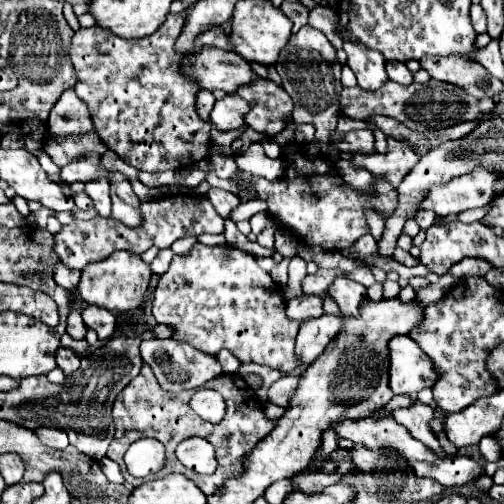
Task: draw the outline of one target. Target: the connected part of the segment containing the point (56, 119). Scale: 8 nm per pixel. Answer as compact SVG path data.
M64 90L56 106L50 110L48 132L52 136L68 136L68 134L84 134L92 128L94 126L86 104L76 96L74 90Z

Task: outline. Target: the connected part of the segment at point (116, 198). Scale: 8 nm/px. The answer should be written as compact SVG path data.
M108 172L110 182L110 196L112 196L112 218L124 222L126 226L134 228L140 224L140 200L132 190L130 180L118 172Z

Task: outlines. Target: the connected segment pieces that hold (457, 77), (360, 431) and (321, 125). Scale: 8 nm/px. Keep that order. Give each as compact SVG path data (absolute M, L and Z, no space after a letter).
M444 56L444 58L422 58L420 66L436 80L452 82L464 88L476 98L496 96L502 90L502 82L488 74L488 70L464 56Z
M384 412L382 418L376 418L374 416L368 416L368 418L360 418L360 420L344 420L344 422L336 422L336 426L332 426L334 432L342 438L348 438L352 440L354 444L362 444L370 450L382 450L382 448L390 448L394 450L396 454L400 454L406 464L412 468L412 472L416 476L426 476L426 478L432 478L436 482L440 482L442 486L450 488L450 486L460 486L460 484L466 484L470 478L478 476L478 474L484 474L484 468L480 462L476 460L470 460L466 456L448 456L448 458L436 458L436 454L432 454L432 450L428 450L426 446L422 446L422 442L414 440L408 430L404 430L404 426L400 426L394 418L392 418L392 412Z
M302 26L296 34L292 34L288 46L284 48L284 54L280 54L276 62L276 72L282 78L282 86L294 102L294 112L292 112L294 122L314 124L318 142L328 140L328 134L336 128L340 116L340 108L338 108L338 98L342 90L340 68L342 64L336 58L334 46L320 30L312 26Z

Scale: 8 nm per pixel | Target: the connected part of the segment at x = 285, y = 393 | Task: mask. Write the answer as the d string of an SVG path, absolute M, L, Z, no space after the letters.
M286 374L278 382L274 382L270 386L270 402L278 404L278 406L288 406L288 400L292 400L292 394L296 394L298 380L300 378L294 374Z

